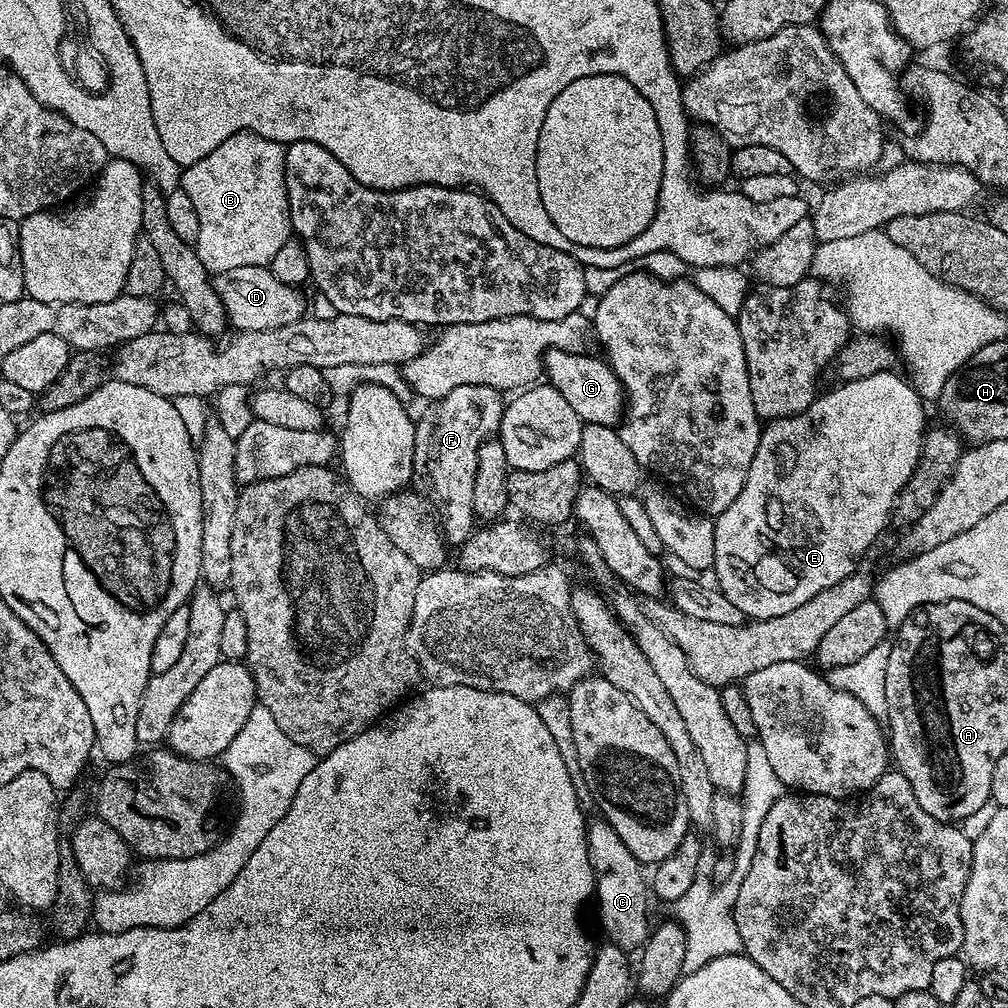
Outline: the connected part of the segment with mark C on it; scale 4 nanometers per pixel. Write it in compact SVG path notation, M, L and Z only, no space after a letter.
M602 818L588 824L587 854L596 876L594 898L598 902L600 924L607 934L605 937L625 952L637 951L648 940L652 929L648 916L650 892L643 865L626 849L626 844L608 821Z

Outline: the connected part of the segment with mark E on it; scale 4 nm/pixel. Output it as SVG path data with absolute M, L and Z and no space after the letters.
M896 370L887 372L879 372L878 374L870 374L866 378L858 378L857 380L846 380L837 383L837 388L832 388L828 393L817 395L815 402L797 416L787 416L781 420L769 420L763 425L760 441L758 442L758 450L754 450L754 462L750 462L750 474L746 478L746 486L742 486L742 494L738 494L738 498L734 498L734 502L730 502L730 506L726 506L726 510L722 510L720 515L714 520L714 573L716 572L715 583L720 591L726 594L726 598L730 598L730 602L734 602L734 606L738 606L738 610L742 610L742 614L746 618L752 620L765 620L766 618L778 618L782 614L790 614L790 610L796 609L797 606L802 606L802 602L810 602L810 598L814 598L814 594L818 594L822 590L826 590L830 586L834 586L836 582L842 582L842 578L846 578L852 572L857 571L860 559L867 554L872 548L872 543L880 536L880 531L885 527L889 527L892 519L892 507L896 505L898 494L906 486L906 482L914 474L914 466L918 466L918 458L920 452L924 448L924 433L926 431L926 423L924 424L924 407L925 401L922 399L919 392L911 383L908 384L902 377L896 373Z

